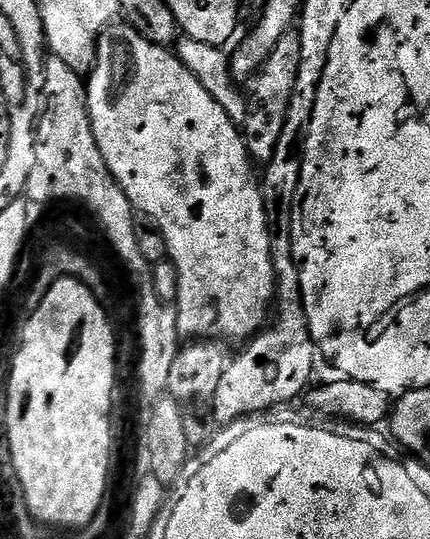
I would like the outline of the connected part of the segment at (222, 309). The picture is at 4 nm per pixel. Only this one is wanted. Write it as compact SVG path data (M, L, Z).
M136 33L136 81L133 82L132 89L128 89L127 96L122 102L116 103L112 109L108 108L108 64L103 59L97 60L93 65L91 73L87 74L86 84L88 86L88 112L96 115L104 113L98 117L102 126L96 130L96 142L102 151L102 159L106 159L106 167L114 175L114 179L122 187L122 191L127 195L133 210L139 211L143 216L151 219L156 228L166 239L168 244L168 257L176 265L178 271L178 295L174 302L176 310L176 325L181 334L188 339L225 339L224 337L244 337L251 338L265 328L270 317L270 310L274 305L276 296L276 268L272 262L272 231L268 223L268 212L262 203L260 194L260 182L257 174L252 174L253 162L248 155L248 148L244 145L244 138L237 122L222 111L222 107L198 83L198 79L181 63L171 48L163 45L156 45L153 41L148 41L141 33Z

